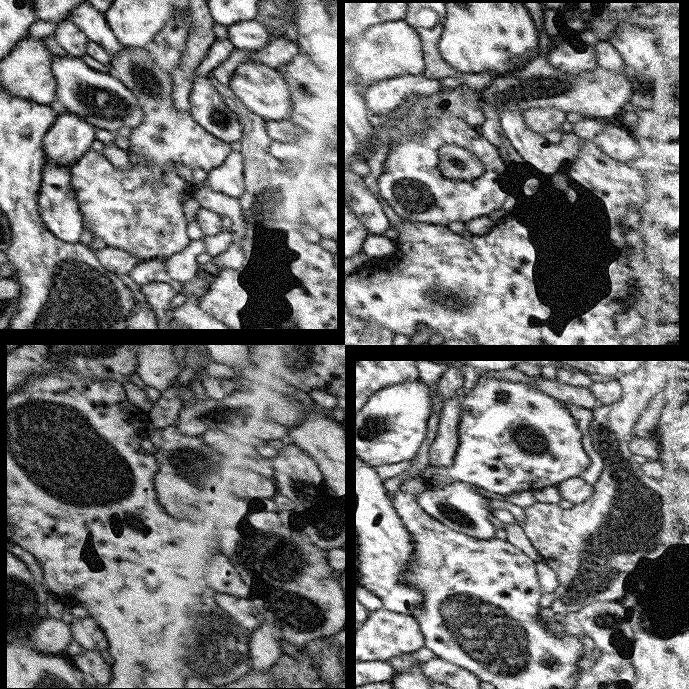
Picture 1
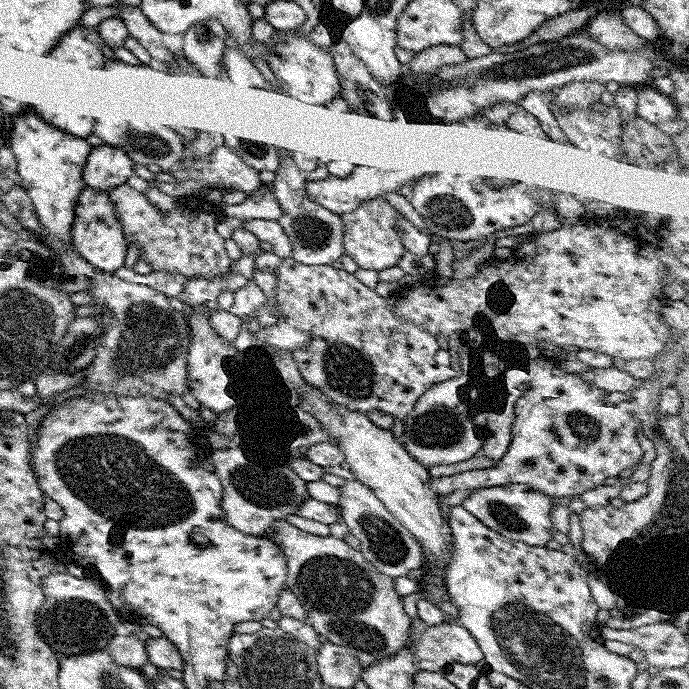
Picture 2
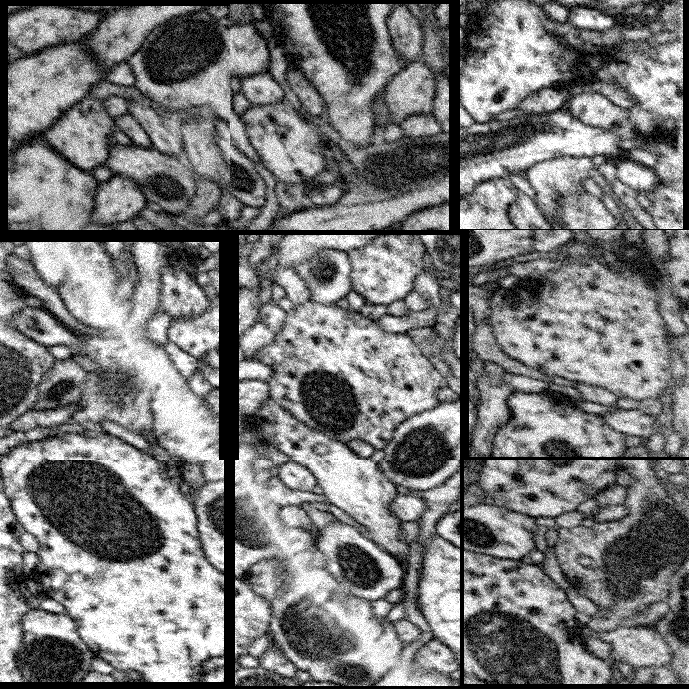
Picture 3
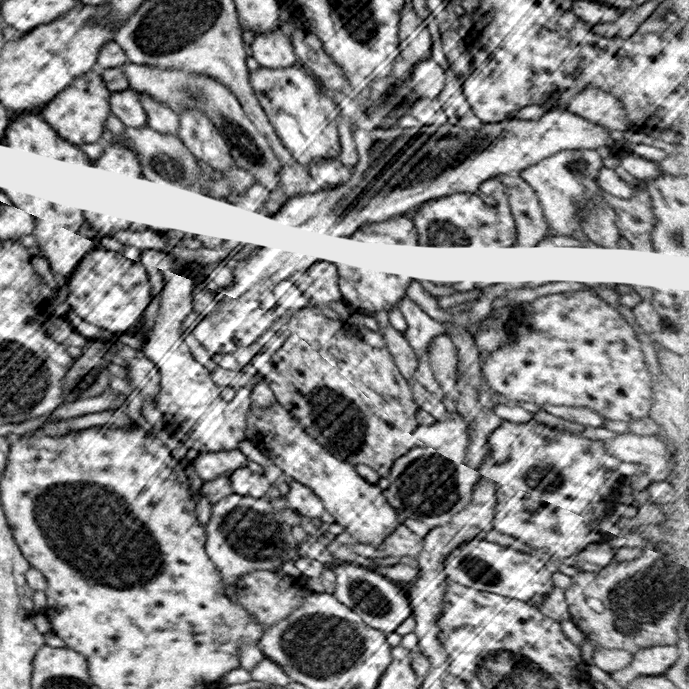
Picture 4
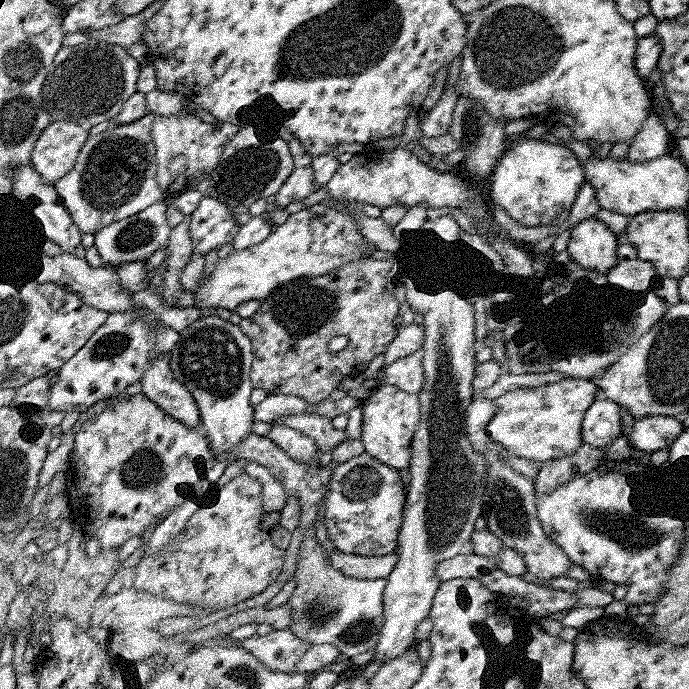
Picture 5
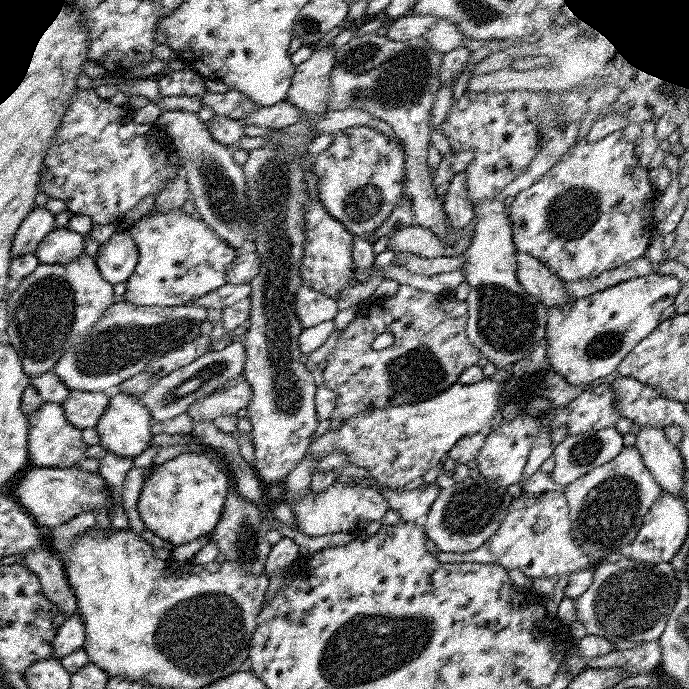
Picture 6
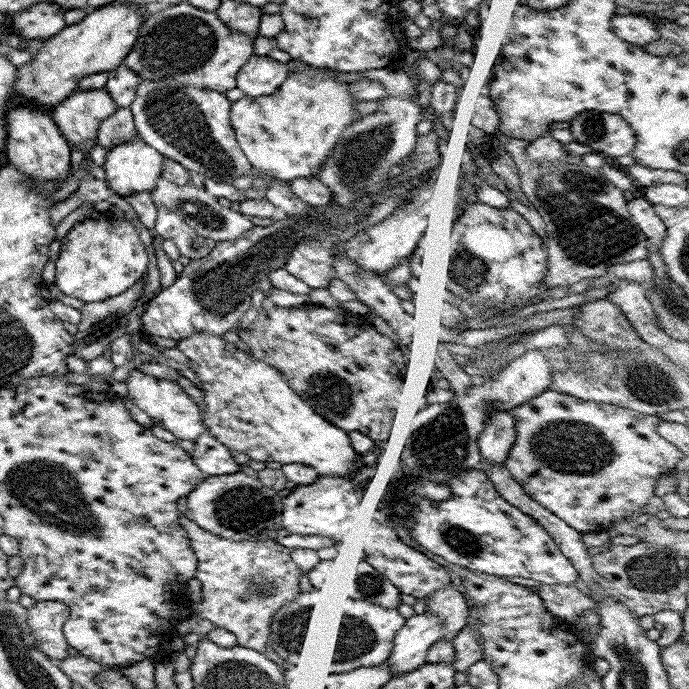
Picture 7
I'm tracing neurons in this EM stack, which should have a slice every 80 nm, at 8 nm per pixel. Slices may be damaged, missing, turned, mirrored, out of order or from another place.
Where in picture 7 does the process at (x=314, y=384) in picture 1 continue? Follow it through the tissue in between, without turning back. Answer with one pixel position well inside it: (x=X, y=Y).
(x=351, y=375)

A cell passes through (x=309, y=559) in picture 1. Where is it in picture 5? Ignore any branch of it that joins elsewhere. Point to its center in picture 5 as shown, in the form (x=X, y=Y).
(x=113, y=178)

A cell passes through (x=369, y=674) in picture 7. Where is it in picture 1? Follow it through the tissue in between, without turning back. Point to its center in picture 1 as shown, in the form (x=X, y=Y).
(x=265, y=651)

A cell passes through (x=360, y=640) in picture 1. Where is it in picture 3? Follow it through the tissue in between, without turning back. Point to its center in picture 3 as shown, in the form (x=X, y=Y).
(x=434, y=655)

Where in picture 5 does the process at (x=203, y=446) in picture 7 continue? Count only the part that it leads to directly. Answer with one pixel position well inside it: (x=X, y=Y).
(x=299, y=182)

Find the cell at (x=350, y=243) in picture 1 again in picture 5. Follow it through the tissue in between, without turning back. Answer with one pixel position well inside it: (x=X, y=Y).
(x=390, y=417)

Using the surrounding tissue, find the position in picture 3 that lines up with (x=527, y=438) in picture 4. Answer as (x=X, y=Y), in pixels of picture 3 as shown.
(x=545, y=407)

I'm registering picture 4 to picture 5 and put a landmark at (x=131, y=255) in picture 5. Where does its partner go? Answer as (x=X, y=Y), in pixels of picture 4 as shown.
(x=387, y=593)

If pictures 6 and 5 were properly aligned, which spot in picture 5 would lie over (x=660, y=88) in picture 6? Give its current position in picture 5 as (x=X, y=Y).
(x=61, y=598)

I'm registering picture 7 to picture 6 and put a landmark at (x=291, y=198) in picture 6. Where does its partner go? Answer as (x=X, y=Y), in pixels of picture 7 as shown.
(x=411, y=195)

